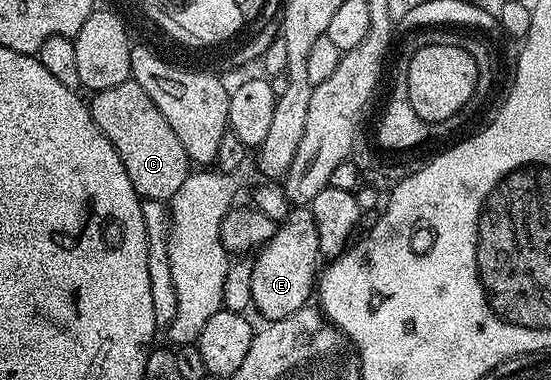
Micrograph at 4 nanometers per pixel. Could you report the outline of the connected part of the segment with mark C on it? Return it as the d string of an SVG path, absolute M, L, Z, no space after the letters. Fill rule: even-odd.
M133 80L116 84L116 88L104 88L91 98L94 99L89 99L88 105L92 120L96 120L100 132L104 132L112 148L116 148L138 197L148 202L169 203L192 172L192 163L188 152L184 152L184 144L180 144L180 136L176 136L172 124L164 120L164 112L152 104L152 96Z

